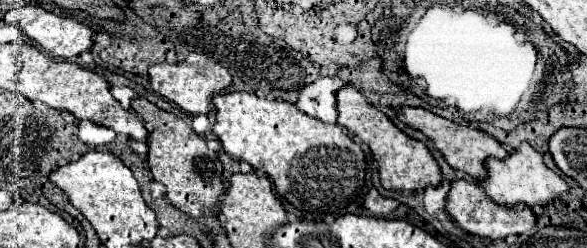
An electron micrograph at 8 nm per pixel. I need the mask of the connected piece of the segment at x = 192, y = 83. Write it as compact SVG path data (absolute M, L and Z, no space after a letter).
M190 53L182 63L178 65L168 65L168 63L160 63L160 65L152 65L148 69L150 75L150 83L152 89L166 97L168 101L174 101L180 109L184 109L186 113L192 115L200 115L200 113L210 113L210 105L216 93L224 91L230 83L232 83L232 75L218 63L212 63L210 59L206 59L200 53Z

